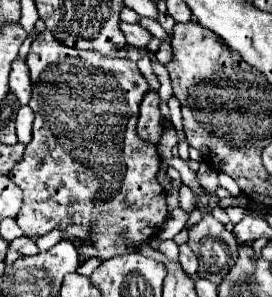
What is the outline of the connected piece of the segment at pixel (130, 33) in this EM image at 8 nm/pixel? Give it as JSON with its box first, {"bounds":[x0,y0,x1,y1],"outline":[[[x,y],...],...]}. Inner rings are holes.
{"bounds":[120,23,152,47],"outline":[[[120,23],[120,29],[126,35],[128,45],[132,45],[132,47],[146,47],[152,41],[152,33],[148,29],[144,29],[142,25]]]}

